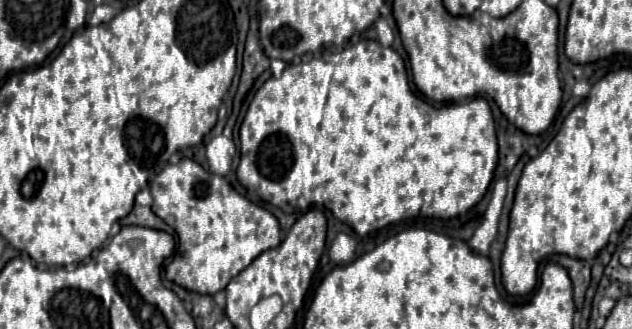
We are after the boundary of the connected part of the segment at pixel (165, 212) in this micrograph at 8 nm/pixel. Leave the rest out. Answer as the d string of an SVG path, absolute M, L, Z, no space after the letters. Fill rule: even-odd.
M182 158L178 164L164 166L162 172L152 180L150 192L154 198L152 202L154 214L160 216L178 234L178 254L168 264L166 278L180 284L186 290L198 294L216 294L224 290L226 284L238 272L242 272L242 268L246 268L246 264L250 264L254 256L258 256L258 252L264 252L266 248L274 248L274 244L278 244L280 240L278 220L268 210L241 196L228 184L224 176L204 170L198 162L190 158Z

